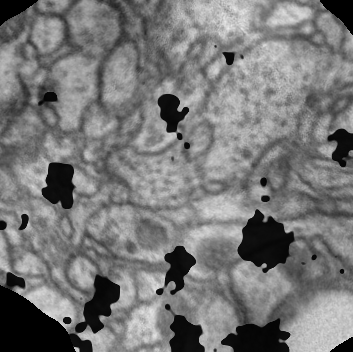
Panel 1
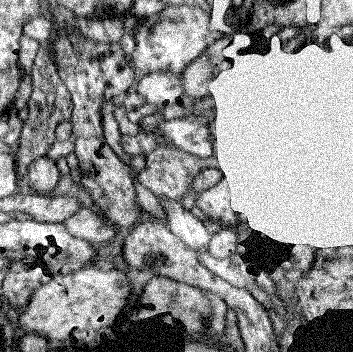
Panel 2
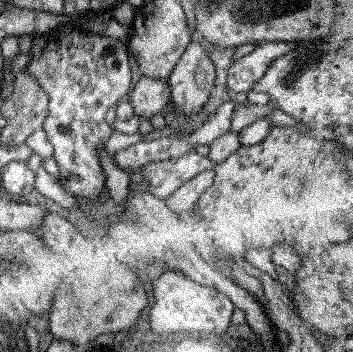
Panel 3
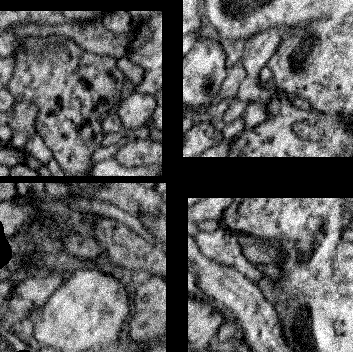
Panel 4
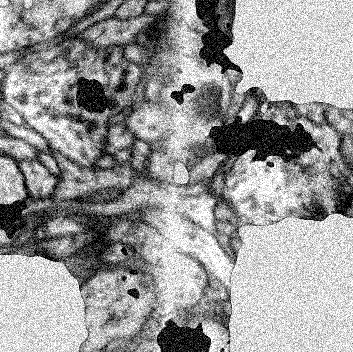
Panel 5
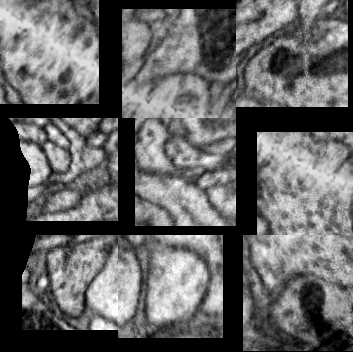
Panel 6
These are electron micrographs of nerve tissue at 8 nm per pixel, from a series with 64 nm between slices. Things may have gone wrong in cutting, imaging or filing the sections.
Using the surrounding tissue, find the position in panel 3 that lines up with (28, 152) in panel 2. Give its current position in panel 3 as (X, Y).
(2, 156)

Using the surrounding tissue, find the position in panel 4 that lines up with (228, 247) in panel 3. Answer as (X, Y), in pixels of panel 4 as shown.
(230, 271)

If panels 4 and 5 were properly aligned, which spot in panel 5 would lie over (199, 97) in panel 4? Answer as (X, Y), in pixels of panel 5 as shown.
(203, 111)

